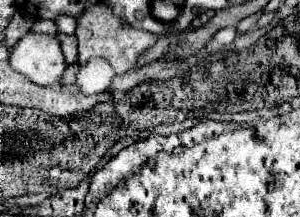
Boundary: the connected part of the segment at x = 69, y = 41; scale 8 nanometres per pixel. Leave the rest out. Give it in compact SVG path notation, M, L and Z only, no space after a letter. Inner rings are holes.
M57 33L57 37L61 41L61 47L63 47L63 53L65 53L65 61L67 63L77 63L77 43L75 43L75 35Z

